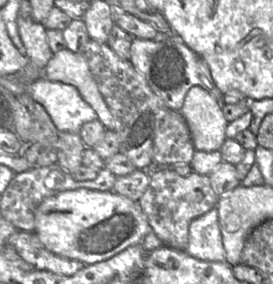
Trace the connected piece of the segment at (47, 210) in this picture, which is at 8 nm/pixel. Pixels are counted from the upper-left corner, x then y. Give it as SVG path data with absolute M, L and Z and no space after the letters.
M78 188L45 198L35 212L35 229L51 252L84 264L107 260L125 248L139 244L153 231L138 201L114 191Z

